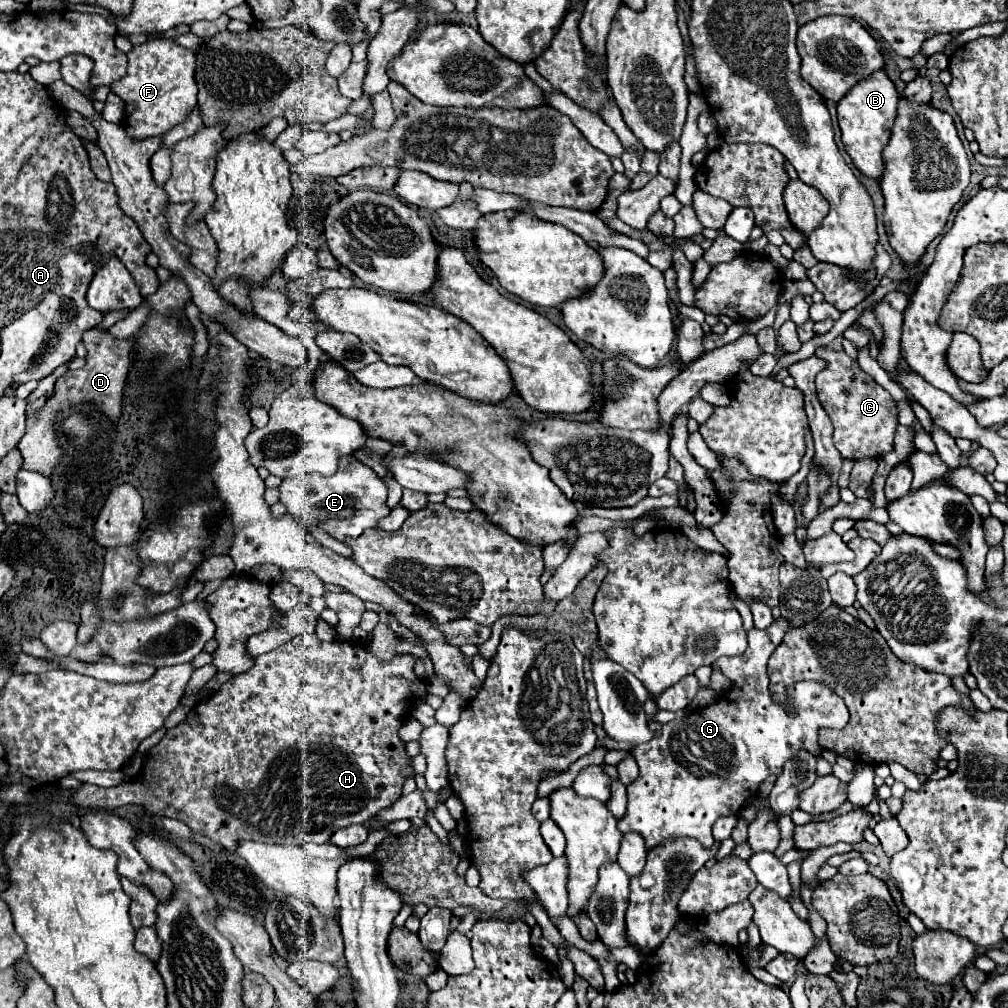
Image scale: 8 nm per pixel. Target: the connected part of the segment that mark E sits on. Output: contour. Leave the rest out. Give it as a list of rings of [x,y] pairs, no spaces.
[[[354,455],[342,457],[338,471],[332,477],[308,473],[294,479],[284,479],[278,485],[278,491],[278,501],[286,507],[286,513],[290,513],[300,523],[300,527],[304,527],[306,531],[318,527],[340,543],[344,543],[346,537],[360,537],[366,529],[374,527],[390,513],[386,505],[388,489],[384,481]]]

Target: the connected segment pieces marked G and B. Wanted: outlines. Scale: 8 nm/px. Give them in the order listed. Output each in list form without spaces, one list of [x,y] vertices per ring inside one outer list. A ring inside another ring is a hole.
[[[784,619],[774,621],[764,631],[750,629],[744,655],[720,657],[712,665],[732,681],[732,689],[720,699],[722,705],[690,711],[680,721],[650,721],[654,739],[648,745],[630,749],[640,775],[628,785],[628,811],[618,821],[622,833],[640,833],[648,849],[674,837],[694,837],[710,849],[714,845],[712,825],[718,817],[738,815],[758,795],[760,783],[768,775],[780,775],[782,765],[800,749],[820,755],[820,727],[842,729],[848,723],[844,701],[828,687],[824,691],[824,683],[818,681],[801,681],[787,687],[794,705],[800,705],[800,715],[790,715],[772,701],[766,663],[786,631],[788,621]]]
[[[882,69],[872,73],[872,77],[860,81],[838,101],[838,125],[842,131],[842,143],[846,147],[846,153],[852,157],[852,163],[862,175],[876,181],[880,181],[884,173],[882,149],[890,141],[898,101],[900,93]]]

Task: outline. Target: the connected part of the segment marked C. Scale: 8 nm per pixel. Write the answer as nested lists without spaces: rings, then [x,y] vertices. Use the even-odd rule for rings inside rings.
[[[828,347],[816,349],[816,357],[828,365],[816,377],[818,401],[832,419],[836,449],[844,459],[880,459],[894,449],[894,433],[898,427],[898,407],[888,391],[884,391],[874,377],[864,373],[856,359],[850,359],[844,351],[832,351]]]

